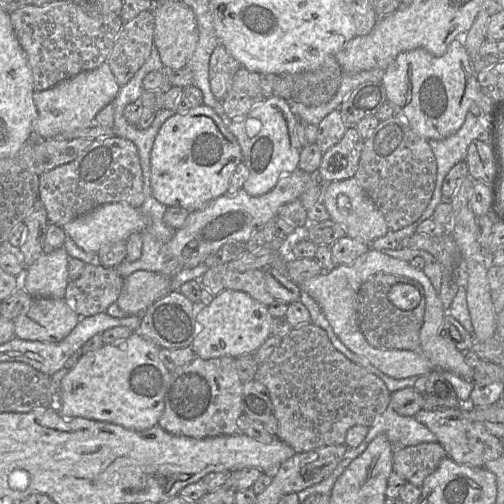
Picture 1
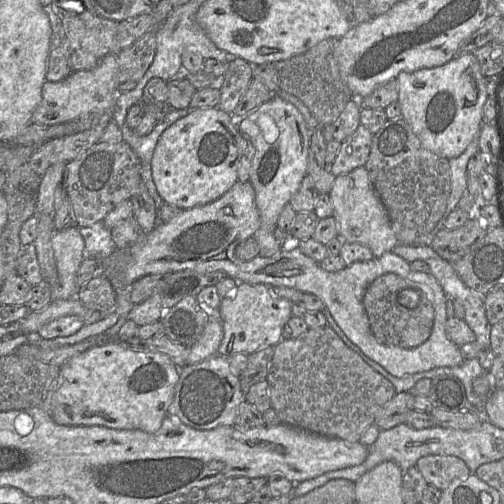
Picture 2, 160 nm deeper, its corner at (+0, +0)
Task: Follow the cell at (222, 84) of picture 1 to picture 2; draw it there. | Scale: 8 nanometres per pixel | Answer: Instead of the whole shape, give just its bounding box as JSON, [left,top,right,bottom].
[217,58,254,115]

